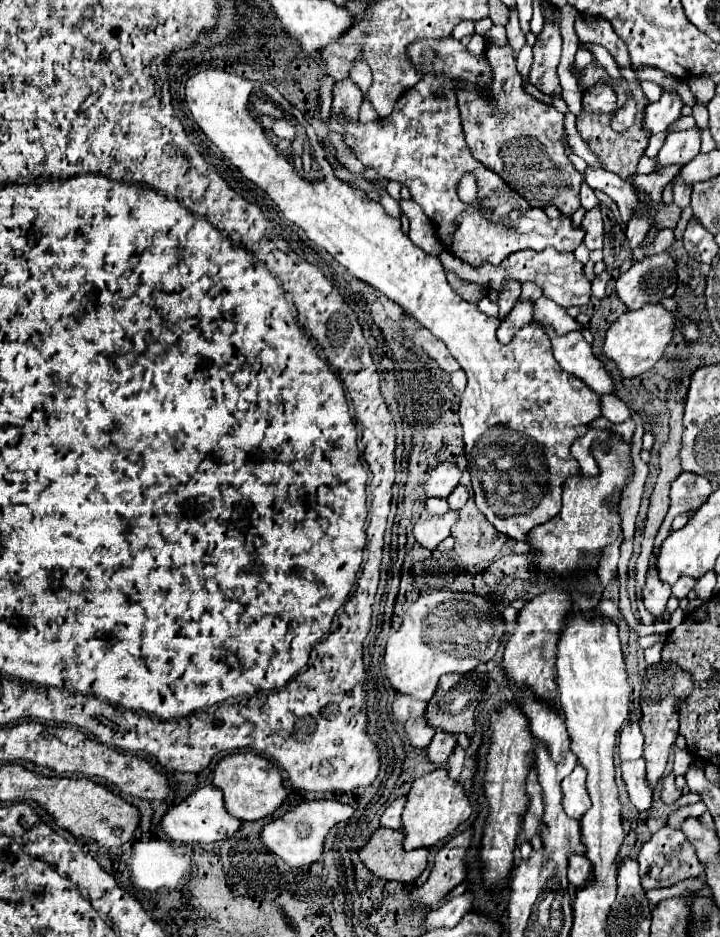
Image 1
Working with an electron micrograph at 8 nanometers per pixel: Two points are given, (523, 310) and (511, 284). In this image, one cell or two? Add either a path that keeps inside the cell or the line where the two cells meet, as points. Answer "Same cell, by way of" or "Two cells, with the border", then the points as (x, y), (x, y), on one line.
Two cells, with the border (500, 321), (504, 319), (504, 317), (506, 317), (508, 313), (510, 313), (510, 311), (514, 308), (515, 302), (518, 302), (518, 299), (521, 298)

